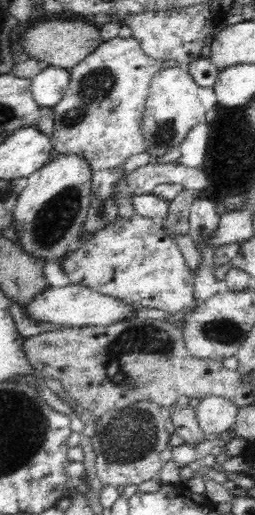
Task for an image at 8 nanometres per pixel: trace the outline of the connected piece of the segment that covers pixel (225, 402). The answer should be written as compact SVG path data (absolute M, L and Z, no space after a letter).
M208 396L202 398L198 404L196 416L205 435L221 434L234 425L239 408L229 399Z

